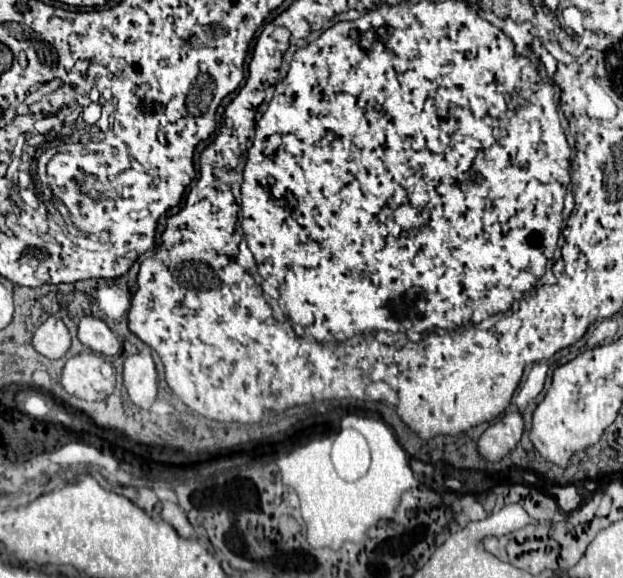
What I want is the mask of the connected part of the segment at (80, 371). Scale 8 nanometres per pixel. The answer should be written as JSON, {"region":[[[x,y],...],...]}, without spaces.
{"region":[[[83,353],[65,363],[61,383],[67,393],[79,399],[99,401],[115,391],[115,375],[117,369],[111,361],[95,353]]]}

